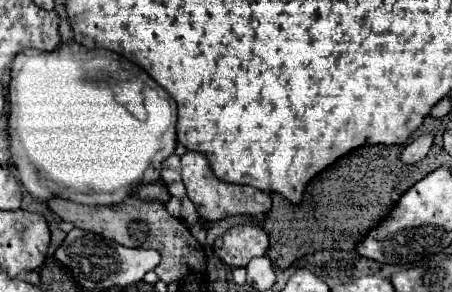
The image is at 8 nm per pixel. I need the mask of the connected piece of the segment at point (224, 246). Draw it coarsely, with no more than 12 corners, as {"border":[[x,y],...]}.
{"border":[[234,226],[214,242],[230,268],[268,250],[262,226]]}

